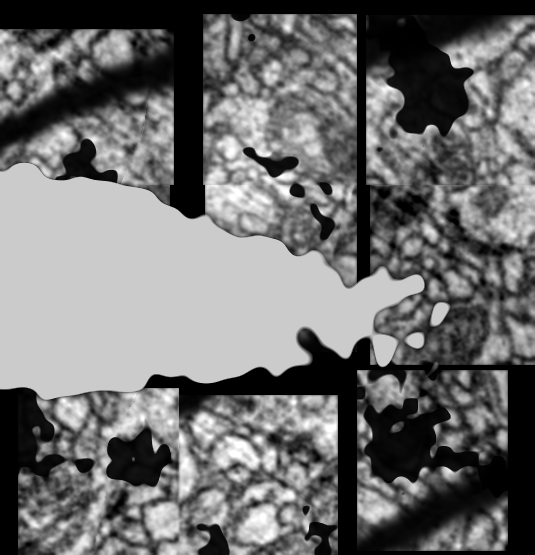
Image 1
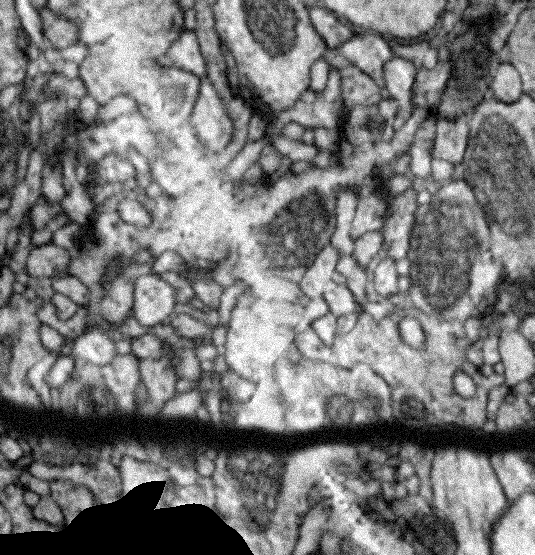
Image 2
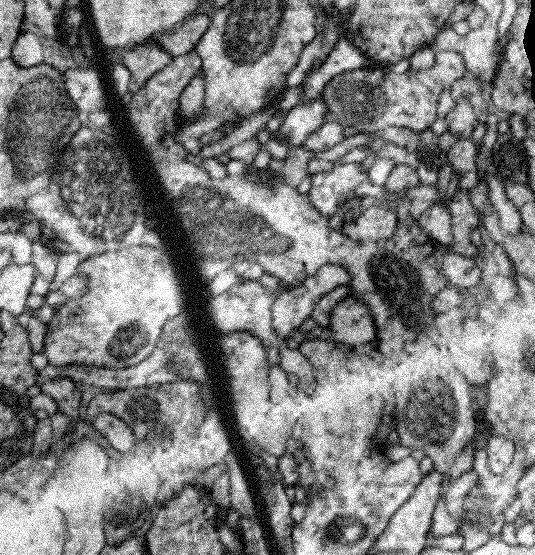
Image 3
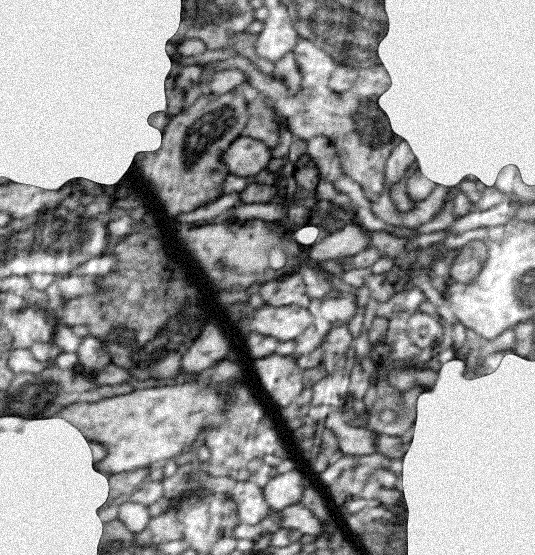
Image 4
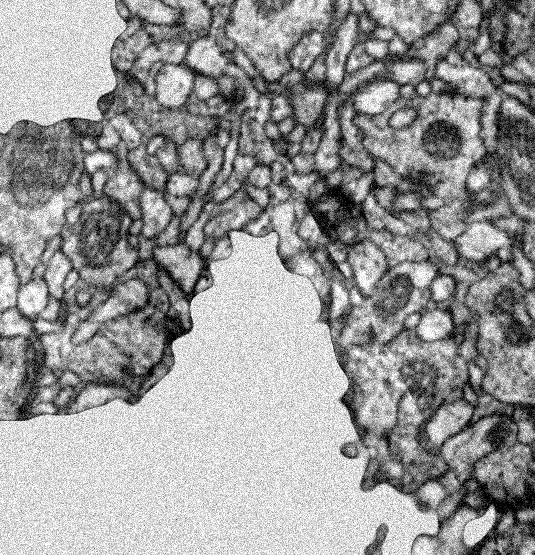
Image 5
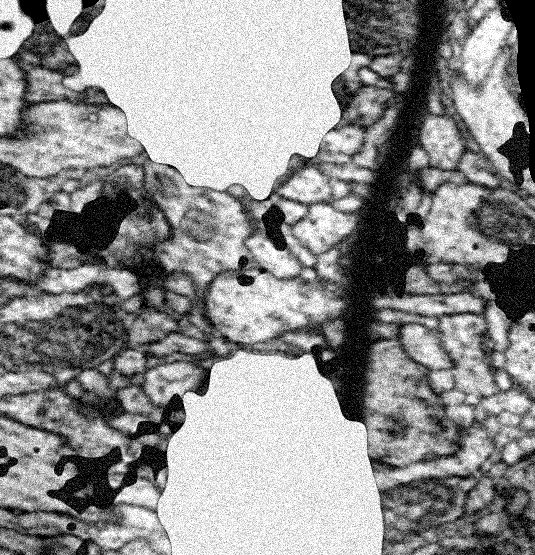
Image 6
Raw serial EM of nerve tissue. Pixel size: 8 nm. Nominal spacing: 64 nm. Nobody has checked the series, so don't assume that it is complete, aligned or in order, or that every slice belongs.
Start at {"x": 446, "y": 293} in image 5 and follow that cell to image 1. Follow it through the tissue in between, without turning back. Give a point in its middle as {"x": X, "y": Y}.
{"x": 457, "y": 284}

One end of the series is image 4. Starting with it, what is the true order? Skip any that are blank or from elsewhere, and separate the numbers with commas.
4, 5, 6, 2, 3, 1

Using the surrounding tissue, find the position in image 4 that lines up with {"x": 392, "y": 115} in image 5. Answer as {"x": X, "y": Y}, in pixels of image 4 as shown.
{"x": 401, "y": 173}

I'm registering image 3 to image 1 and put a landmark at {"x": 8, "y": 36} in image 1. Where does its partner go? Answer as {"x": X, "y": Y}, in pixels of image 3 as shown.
{"x": 380, "y": 230}

